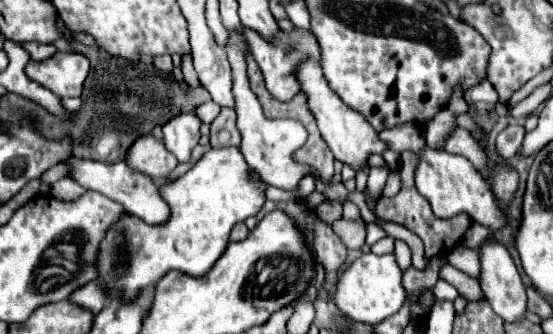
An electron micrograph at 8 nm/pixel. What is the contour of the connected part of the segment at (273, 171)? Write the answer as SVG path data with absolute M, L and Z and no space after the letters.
M240 32L236 36L230 36L226 42L228 62L232 68L232 94L234 94L234 110L238 114L238 130L242 134L240 152L244 154L244 160L250 168L254 168L266 184L272 184L282 190L294 190L298 186L298 180L302 176L318 176L318 172L306 164L298 164L292 160L292 152L300 148L308 136L306 128L298 120L268 120L262 114L262 106L256 100L256 94L252 92L248 84L248 72L246 72L246 58L248 58L248 44L240 40Z

